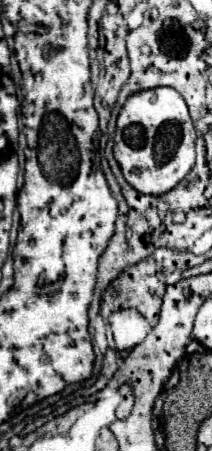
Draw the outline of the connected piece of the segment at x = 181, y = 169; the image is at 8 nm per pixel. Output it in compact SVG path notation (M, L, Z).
M174 88L142 90L126 100L118 114L114 158L126 182L150 196L170 192L194 166L196 130L184 98Z

